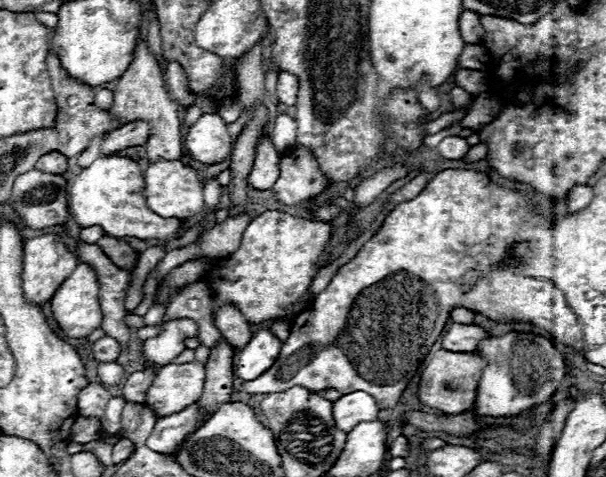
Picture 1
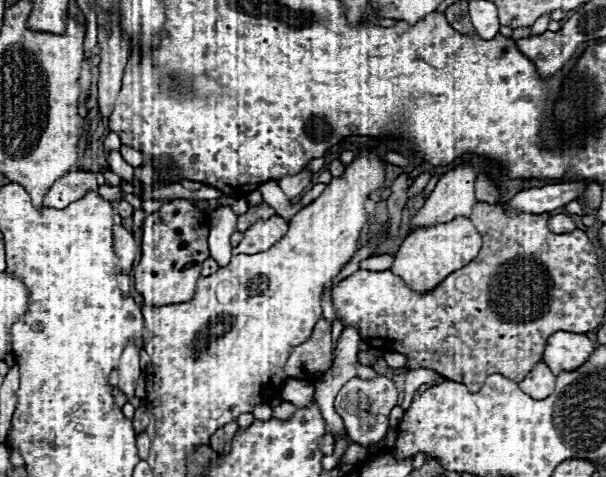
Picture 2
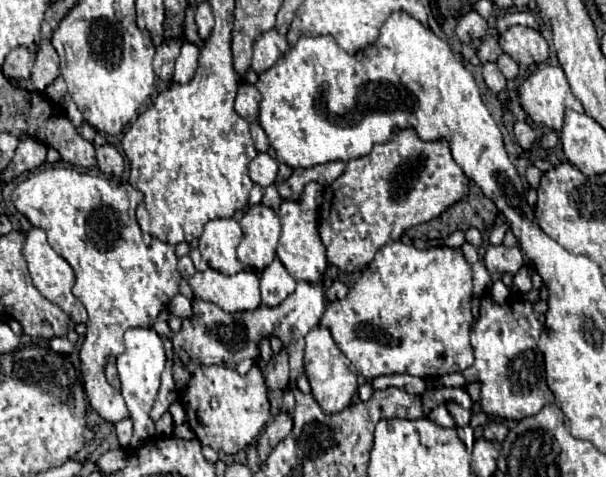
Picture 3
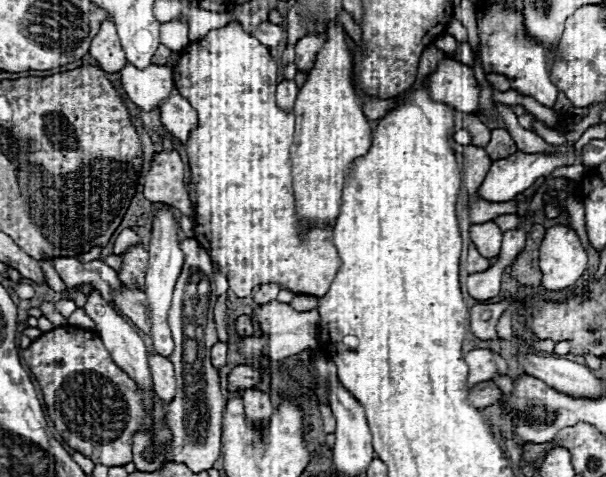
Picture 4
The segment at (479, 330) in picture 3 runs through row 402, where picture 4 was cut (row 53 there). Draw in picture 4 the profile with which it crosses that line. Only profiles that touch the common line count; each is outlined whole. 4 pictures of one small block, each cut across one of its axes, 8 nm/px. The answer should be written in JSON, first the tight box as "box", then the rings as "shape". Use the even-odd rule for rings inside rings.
{"box":[478,4,558,108],"shape":[[[492,4],[490,8],[484,10],[484,16],[478,22],[482,66],[486,72],[504,74],[506,78],[510,78],[510,84],[514,90],[526,96],[532,96],[546,108],[554,108],[556,96],[558,96],[558,88],[550,80],[550,68],[554,62],[554,54],[542,48],[532,36],[528,36],[520,12],[504,10],[504,6],[506,4],[502,6]]]}

